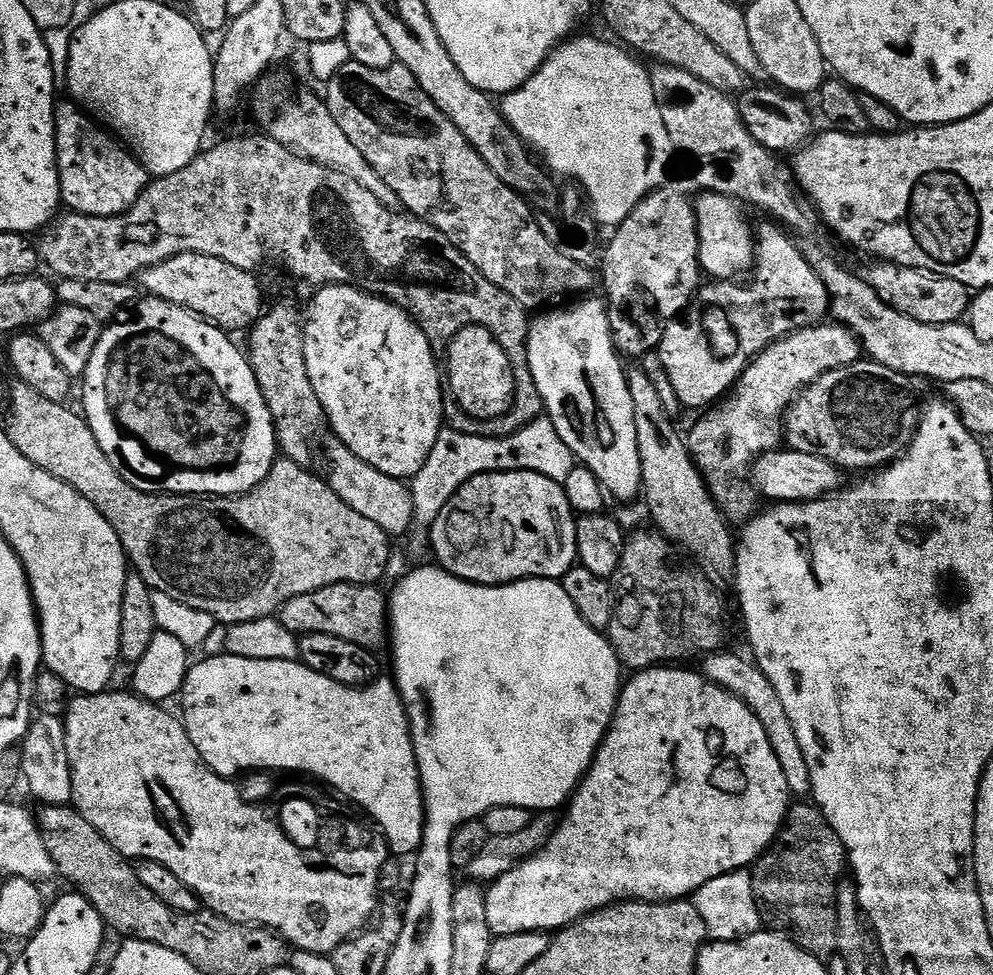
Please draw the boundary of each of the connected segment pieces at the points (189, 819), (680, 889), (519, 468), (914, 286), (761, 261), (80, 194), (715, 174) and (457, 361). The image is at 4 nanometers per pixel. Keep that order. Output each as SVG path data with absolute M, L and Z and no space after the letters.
M105 690L97 692L94 696L77 695L75 699L67 706L67 712L62 717L62 733L64 732L64 744L62 743L62 756L69 764L69 772L72 775L73 794L71 803L77 812L94 826L114 846L114 850L121 852L129 861L139 862L149 860L158 862L166 866L186 887L195 892L200 898L201 905L207 911L215 916L226 918L230 922L239 924L254 924L261 928L271 928L277 936L283 936L293 949L302 952L319 952L321 954L331 954L336 951L340 945L353 936L364 931L366 925L377 915L376 899L382 896L380 888L380 872L383 866L380 865L378 853L359 852L357 856L351 856L350 859L338 870L333 868L324 868L320 856L307 856L298 850L298 843L295 839L288 840L288 836L281 825L274 822L265 822L255 817L250 810L247 799L242 795L241 789L235 788L231 779L220 776L212 772L204 764L204 759L198 754L194 742L190 742L190 734L186 734L183 719L171 716L168 712L163 712L159 703L151 700L141 700L139 696L131 691L112 692Z
M661 666L645 668L637 671L632 681L625 683L620 689L620 701L616 704L616 717L596 757L588 768L587 775L580 787L573 793L566 811L564 821L555 825L552 839L546 847L536 855L521 860L511 868L505 876L491 881L486 892L486 922L490 922L493 937L522 934L523 932L555 933L584 919L589 912L597 912L600 908L609 908L617 902L639 902L641 904L667 904L670 900L683 900L691 897L706 886L712 879L747 869L756 863L779 836L785 820L788 819L790 793L786 786L786 774L782 774L782 762L778 762L778 754L774 754L774 746L754 710L746 706L734 694L717 684L711 684L699 671L687 672L684 666Z
M537 418L515 432L500 434L497 440L487 434L462 434L451 426L445 426L440 429L438 442L434 442L434 450L430 450L430 458L426 458L426 466L422 466L422 470L418 470L418 474L410 481L415 527L431 529L450 498L454 498L456 491L478 474L537 472L562 482L573 466L574 457L570 446L558 438L554 422L547 418Z
M872 262L862 272L865 282L876 291L894 310L914 318L914 322L926 322L930 326L959 324L972 307L973 293L970 289L949 276L939 276L917 268L899 268L891 262Z
M772 222L767 223L768 224L764 225L761 230L760 227L758 230L756 262L754 265L754 275L751 277L751 280L753 279L752 284L744 284L748 282L712 282L709 283L709 288L708 285L701 287L700 291L696 294L695 300L688 305L686 311L677 316L675 320L667 321L666 327L661 331L658 341L658 359L663 368L663 379L668 379L668 384L672 387L673 394L688 408L705 407L704 409L707 409L709 406L723 401L725 397L731 393L732 389L735 388L737 380L739 380L742 373L748 369L748 364L751 363L756 356L766 351L770 345L789 336L791 332L801 332L803 328L811 328L815 325L825 323L826 317L829 315L830 301L828 298L828 288L822 282L822 278L818 278L814 266L810 266L810 262L804 257L804 248L801 247L801 245L796 245L795 242L797 243L797 241L793 239L783 227Z
M75 102L57 103L56 169L65 209L82 216L122 216L138 202L150 182L136 157Z
M656 64L651 73L654 98L658 98L658 110L662 110L662 122L666 122L666 134L670 134L672 147L677 153L685 152L688 155L688 160L696 171L696 180L701 184L699 187L703 191L731 196L732 199L741 201L745 205L753 204L754 207L769 212L773 216L769 216L773 221L779 222L797 237L815 234L818 213L807 199L802 198L791 167L787 163L783 164L780 161L783 159L777 153L766 150L748 133L740 117L737 101L729 93L718 90L702 82L702 78L694 78L694 74L686 74L686 70L678 70L669 64Z
M464 327L447 345L447 352L446 382L450 384L449 393L461 407L461 413L481 422L494 422L507 415L515 404L516 376L501 344L490 332L484 327Z

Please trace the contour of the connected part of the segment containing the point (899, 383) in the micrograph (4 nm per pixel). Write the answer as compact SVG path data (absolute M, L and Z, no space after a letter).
M871 358L861 359L859 364L851 364L845 368L839 368L833 372L822 374L822 378L818 378L811 384L805 392L802 392L796 403L788 409L786 417L786 444L791 451L801 452L802 454L814 454L818 458L826 458L832 464L836 465L841 470L847 468L872 468L868 470L880 470L889 464L895 464L901 456L907 453L908 448L916 438L916 432L920 429L920 417L922 415L921 409L916 409L916 388L909 377L898 374L894 370L890 370L886 366L876 363Z

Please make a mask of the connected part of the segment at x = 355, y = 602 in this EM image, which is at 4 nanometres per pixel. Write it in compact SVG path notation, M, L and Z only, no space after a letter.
M335 584L317 592L290 598L278 613L279 622L297 638L302 636L329 636L342 638L372 654L385 647L390 636L390 600L370 584Z

